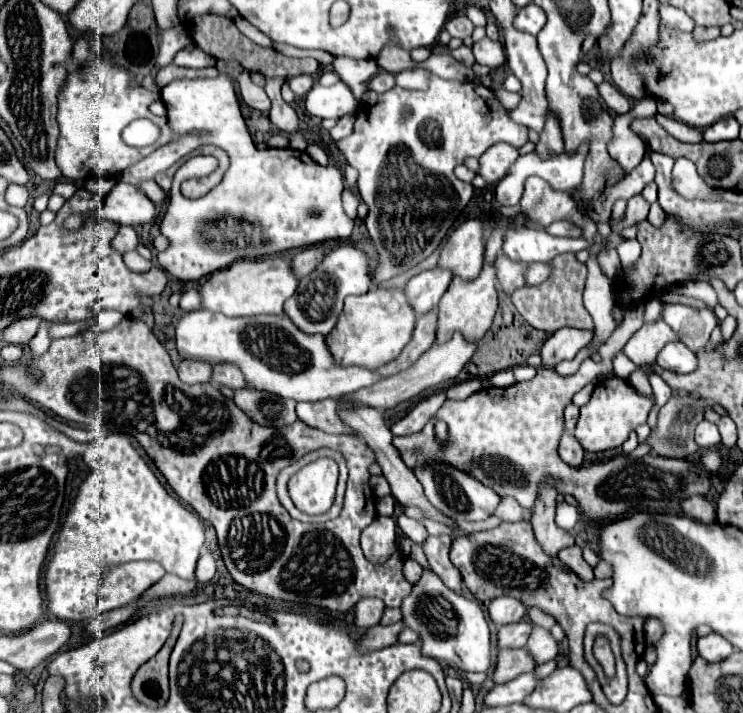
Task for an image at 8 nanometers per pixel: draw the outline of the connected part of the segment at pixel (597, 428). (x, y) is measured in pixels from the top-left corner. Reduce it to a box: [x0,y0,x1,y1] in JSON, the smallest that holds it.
[574,376,655,452]

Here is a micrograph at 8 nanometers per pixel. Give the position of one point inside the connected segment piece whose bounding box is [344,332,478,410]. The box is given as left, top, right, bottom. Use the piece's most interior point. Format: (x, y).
(442, 362)

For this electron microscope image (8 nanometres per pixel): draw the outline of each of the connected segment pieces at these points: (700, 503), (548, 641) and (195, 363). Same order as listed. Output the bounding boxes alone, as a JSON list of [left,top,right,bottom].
[[682,496,716,524],[526,626,558,664],[178,360,212,384]]

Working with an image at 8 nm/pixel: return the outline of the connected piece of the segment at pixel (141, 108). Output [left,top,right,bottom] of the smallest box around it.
[56,52,174,180]

